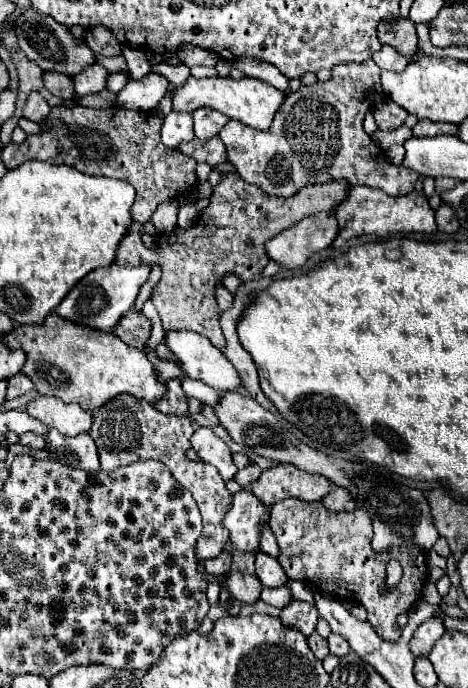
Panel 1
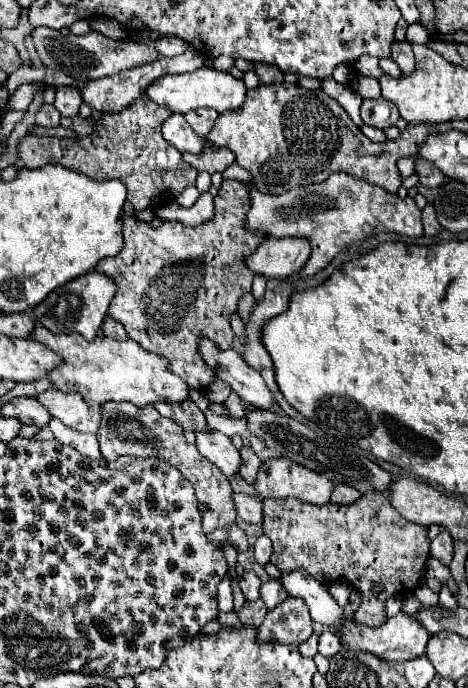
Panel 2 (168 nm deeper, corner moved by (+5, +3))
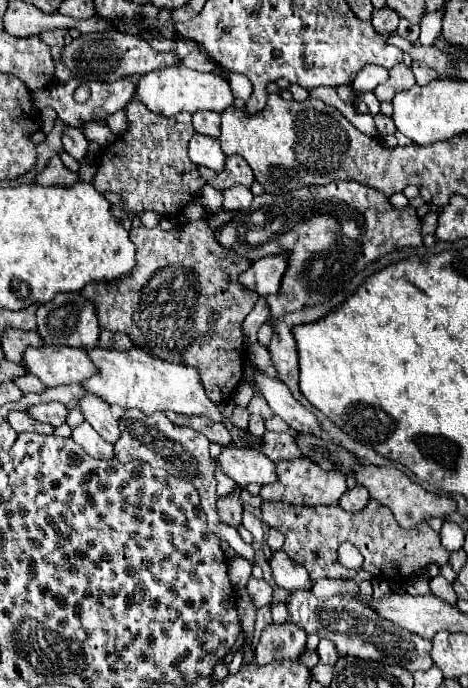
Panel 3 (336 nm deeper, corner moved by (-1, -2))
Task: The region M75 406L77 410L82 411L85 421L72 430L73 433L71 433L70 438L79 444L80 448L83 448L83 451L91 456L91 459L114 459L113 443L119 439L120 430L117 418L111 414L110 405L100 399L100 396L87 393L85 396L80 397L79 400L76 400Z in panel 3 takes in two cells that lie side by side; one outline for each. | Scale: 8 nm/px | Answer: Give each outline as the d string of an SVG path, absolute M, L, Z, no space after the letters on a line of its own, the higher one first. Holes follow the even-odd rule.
M86 394L76 400L77 410L82 411L84 422L88 422L95 431L109 443L119 439L120 430L117 418L113 416L110 405L100 396Z
M83 422L83 424L77 426L72 431L70 438L79 444L80 448L83 448L83 451L91 456L91 459L114 459L113 443L103 440L88 422Z

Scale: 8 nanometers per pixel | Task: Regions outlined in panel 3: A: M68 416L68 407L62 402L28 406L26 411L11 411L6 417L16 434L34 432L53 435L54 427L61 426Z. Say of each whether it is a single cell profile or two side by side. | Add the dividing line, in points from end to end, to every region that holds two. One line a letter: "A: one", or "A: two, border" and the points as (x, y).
A: two, border (26, 411), (33, 419), (49, 423), (53, 427)

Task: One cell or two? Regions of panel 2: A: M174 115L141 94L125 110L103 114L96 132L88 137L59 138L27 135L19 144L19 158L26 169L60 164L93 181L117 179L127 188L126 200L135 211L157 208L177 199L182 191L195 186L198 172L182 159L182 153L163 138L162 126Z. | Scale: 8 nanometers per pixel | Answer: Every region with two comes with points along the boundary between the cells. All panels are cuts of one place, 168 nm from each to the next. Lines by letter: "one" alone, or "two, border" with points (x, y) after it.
A: one

